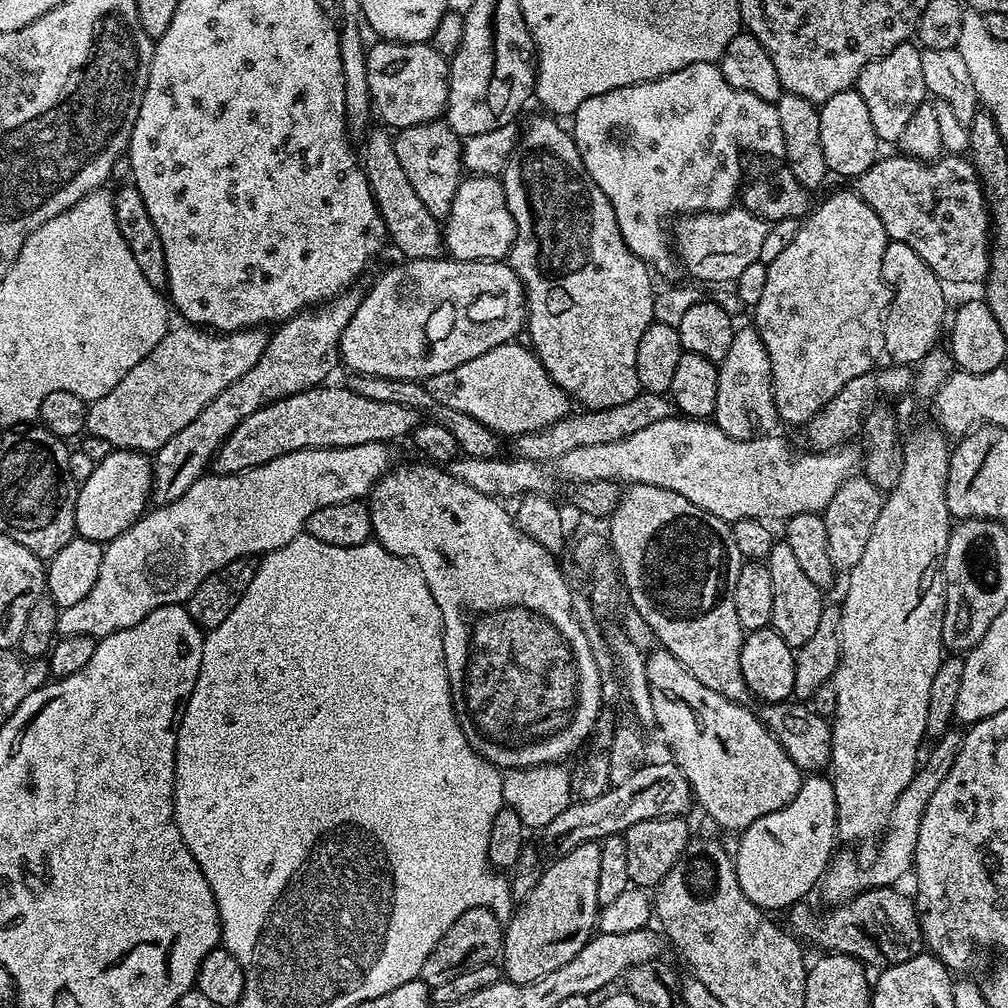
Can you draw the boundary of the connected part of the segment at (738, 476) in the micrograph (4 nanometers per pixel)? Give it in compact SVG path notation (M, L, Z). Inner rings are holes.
M671 414L664 420L654 422L646 429L623 437L621 440L606 442L604 445L578 446L558 457L554 461L554 467L562 479L572 480L568 482L576 484L595 480L613 480L623 482L625 485L662 486L666 490L674 490L674 494L682 494L682 498L690 498L694 506L702 506L702 510L729 522L737 520L787 522L794 514L823 513L830 498L834 498L840 487L852 479L854 473L861 467L861 449L841 446L831 450L799 452L778 435L766 435L756 440L735 440L723 433L716 423L709 422L707 419L681 418L679 415Z

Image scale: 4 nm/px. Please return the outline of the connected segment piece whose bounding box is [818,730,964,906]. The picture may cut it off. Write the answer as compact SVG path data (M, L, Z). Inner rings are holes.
M949 730L935 741L936 744L923 757L922 763L917 767L914 778L910 778L910 784L898 798L898 802L892 811L892 821L879 841L880 849L876 852L876 861L867 868L856 856L851 856L848 852L837 851L833 855L827 872L822 877L818 893L825 900L825 905L835 906L843 904L857 896L859 892L865 892L868 888L879 888L881 886L892 886L904 875L911 873L916 859L916 847L918 846L918 826L922 826L922 814L934 798L934 790L942 786L942 778L950 774L950 766L954 766L954 758L964 741L964 732ZM925 759L925 760L924 760Z

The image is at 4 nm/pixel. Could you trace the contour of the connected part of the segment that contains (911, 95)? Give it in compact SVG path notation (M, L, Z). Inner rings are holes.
M905 42L894 46L885 56L872 60L861 70L854 85L854 91L866 102L870 110L870 122L874 122L874 134L877 141L895 145L902 138L914 110L925 103L929 95L926 82L922 78L921 49L915 43Z

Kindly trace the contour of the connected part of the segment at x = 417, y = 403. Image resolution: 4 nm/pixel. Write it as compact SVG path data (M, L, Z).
M359 374L351 377L352 391L362 394L362 398L374 398L374 402L398 402L398 406L410 406L419 412L427 421L440 426L446 426L450 434L460 446L460 452L465 456L492 458L498 455L500 438L480 420L462 414L461 411L450 411L428 391L427 383L419 380L399 380L398 378L378 378L377 376L362 376Z

